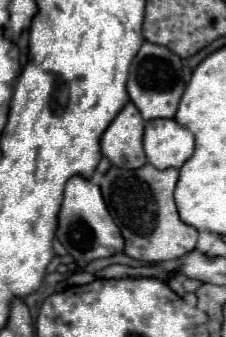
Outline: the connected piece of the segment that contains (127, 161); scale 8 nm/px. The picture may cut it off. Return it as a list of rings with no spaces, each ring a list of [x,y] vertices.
[[[128,102],[104,132],[100,142],[102,154],[110,158],[112,166],[130,170],[140,168],[146,164],[146,154],[142,150],[142,134],[144,118],[138,114],[138,108]]]

